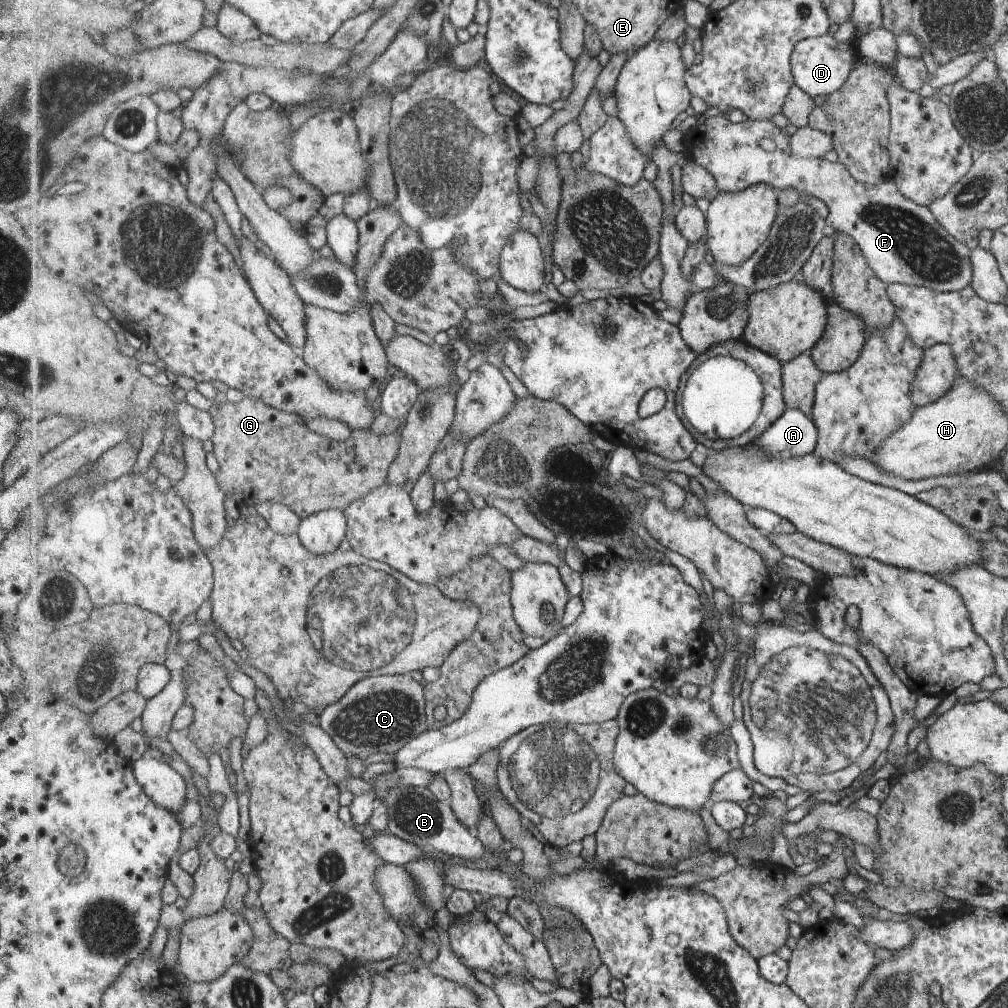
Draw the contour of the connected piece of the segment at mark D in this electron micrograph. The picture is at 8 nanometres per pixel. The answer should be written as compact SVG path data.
M830 33L802 40L792 54L792 69L796 84L813 98L828 97L845 84L850 72L854 69L853 61L857 59L859 56L854 41L836 42Z

